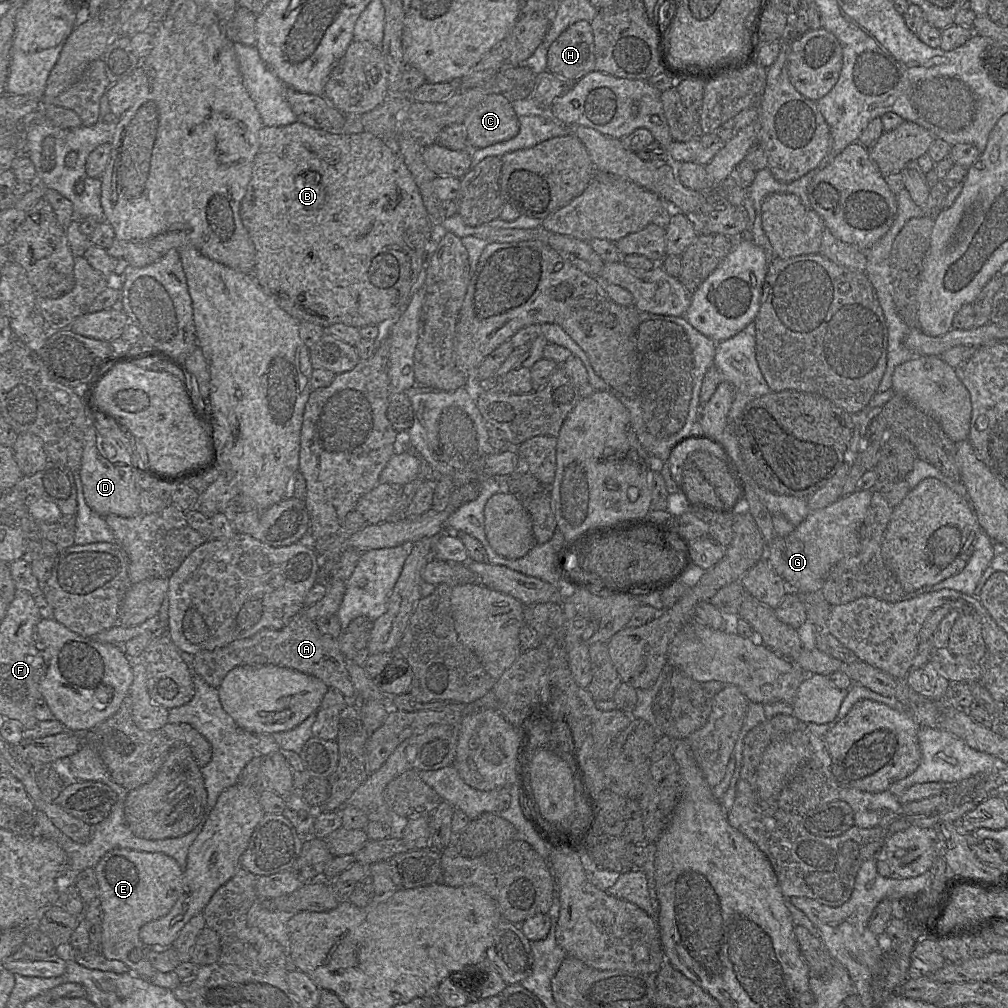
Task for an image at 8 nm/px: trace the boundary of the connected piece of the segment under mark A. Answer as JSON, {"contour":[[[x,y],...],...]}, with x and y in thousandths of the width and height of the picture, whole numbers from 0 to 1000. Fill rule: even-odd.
{"contour":[[[303,606],[294,609],[280,624],[261,624],[247,633],[234,635],[212,645],[201,645],[192,650],[193,666],[213,683],[218,682],[223,671],[233,662],[261,660],[279,661],[310,670],[325,682],[337,686],[346,695],[355,689],[335,635],[318,628],[314,619],[305,612]]]}

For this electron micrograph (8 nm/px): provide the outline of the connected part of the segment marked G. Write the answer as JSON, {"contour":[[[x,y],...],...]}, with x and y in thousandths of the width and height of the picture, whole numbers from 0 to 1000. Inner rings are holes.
{"contour":[[[851,486],[835,492],[827,499],[809,507],[781,532],[770,532],[760,540],[765,563],[778,574],[786,587],[799,590],[813,587],[825,563],[852,547],[852,525],[860,510],[865,486]]]}

